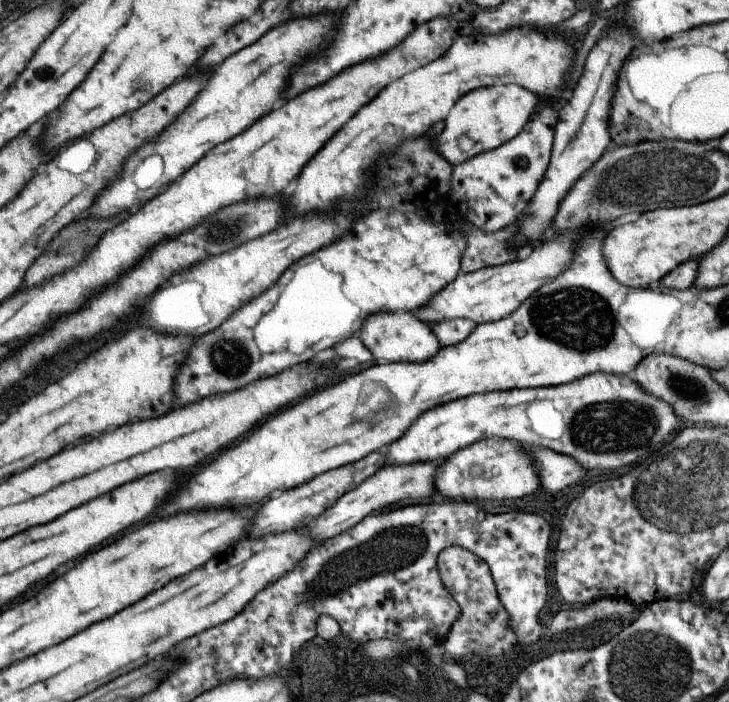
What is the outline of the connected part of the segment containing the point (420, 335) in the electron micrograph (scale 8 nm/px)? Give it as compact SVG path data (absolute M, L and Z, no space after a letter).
M377 312L363 320L357 334L359 340L369 350L372 360L387 362L423 362L433 358L439 350L439 343L426 324L415 318L413 312Z

